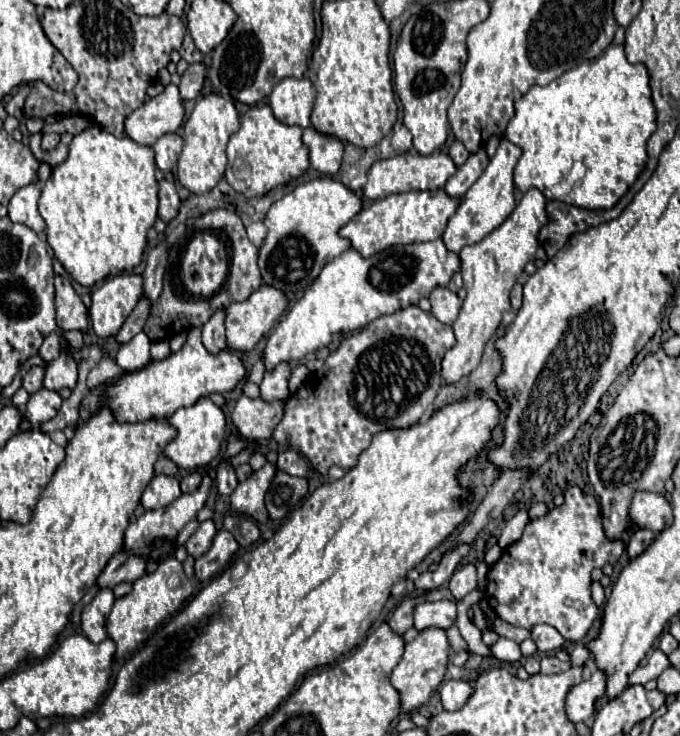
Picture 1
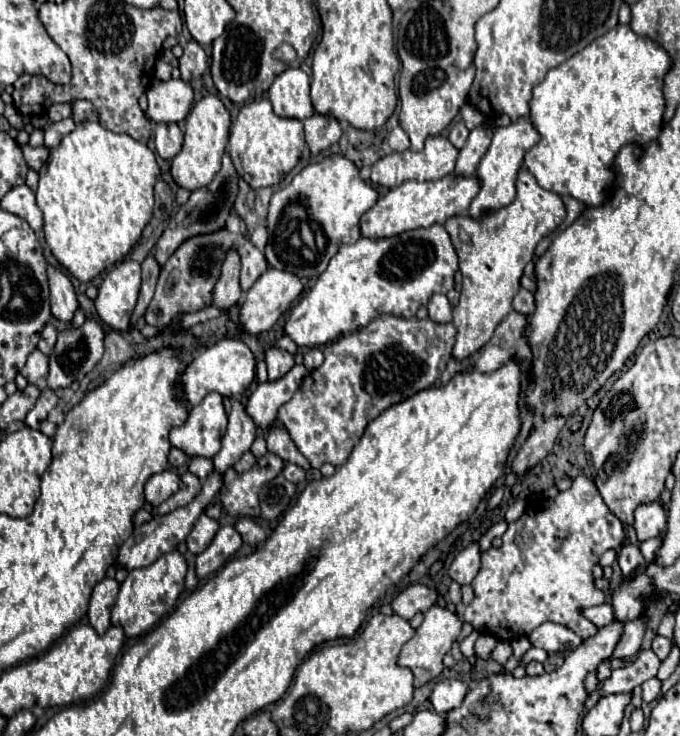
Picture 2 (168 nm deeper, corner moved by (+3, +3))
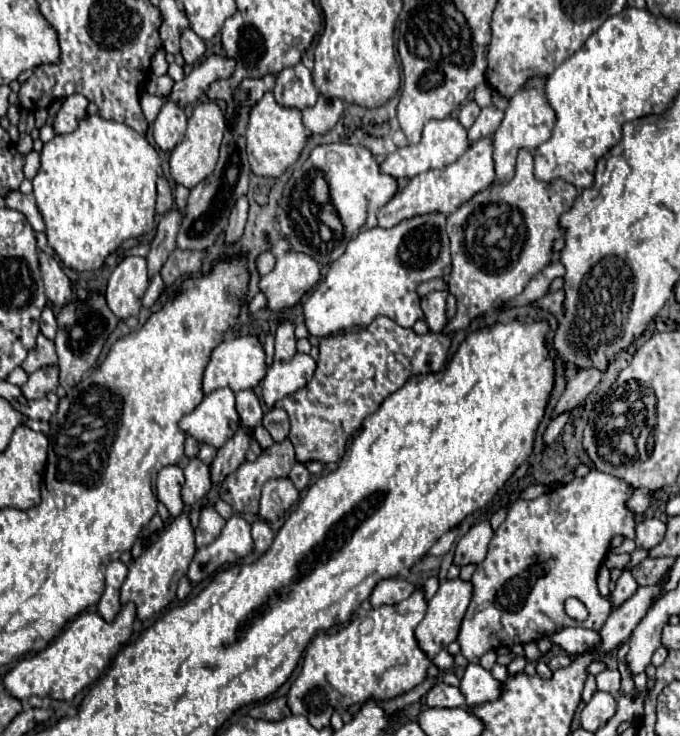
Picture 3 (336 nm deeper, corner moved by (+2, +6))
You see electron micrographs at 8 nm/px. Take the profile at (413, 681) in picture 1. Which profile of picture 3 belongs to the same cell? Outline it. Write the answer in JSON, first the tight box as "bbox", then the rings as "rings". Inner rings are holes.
{"bbox":[416,578,472,678],"rings":[[[456,578],[456,580],[442,582],[438,592],[434,594],[434,598],[428,602],[426,616],[416,628],[416,640],[418,640],[420,650],[430,658],[430,668],[426,672],[430,678],[436,678],[440,674],[440,668],[434,664],[434,656],[442,648],[446,648],[450,642],[456,640],[460,624],[462,624],[462,618],[464,618],[464,614],[468,610],[468,604],[470,604],[470,598],[472,598],[472,584],[470,582],[462,582],[460,578]]]}

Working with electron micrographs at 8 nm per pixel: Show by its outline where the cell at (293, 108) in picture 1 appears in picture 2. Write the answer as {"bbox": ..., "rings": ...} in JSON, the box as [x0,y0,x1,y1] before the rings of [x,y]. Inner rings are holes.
{"bbox":[269,69,315,119],"rings":[[[287,69],[273,81],[269,99],[279,117],[305,119],[315,113],[309,97],[309,75],[303,69]]]}

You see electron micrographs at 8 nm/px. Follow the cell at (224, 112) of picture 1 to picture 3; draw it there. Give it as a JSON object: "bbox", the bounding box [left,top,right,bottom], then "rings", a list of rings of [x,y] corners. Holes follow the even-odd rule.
{"bbox":[169,100,225,188],"rings":[[[214,100],[200,102],[192,110],[192,116],[188,118],[186,136],[172,150],[169,158],[170,176],[176,184],[182,184],[186,188],[194,188],[198,182],[206,180],[212,174],[212,170],[218,162],[218,150],[220,150],[225,130],[225,115]]]}

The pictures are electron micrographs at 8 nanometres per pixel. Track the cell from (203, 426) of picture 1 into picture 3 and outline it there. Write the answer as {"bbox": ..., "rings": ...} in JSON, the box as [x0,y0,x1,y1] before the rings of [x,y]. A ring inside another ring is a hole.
{"bbox":[180,388,240,448],"rings":[[[218,388],[180,420],[180,430],[190,434],[200,444],[222,448],[240,428],[240,420],[234,408],[234,392],[230,388]]]}

